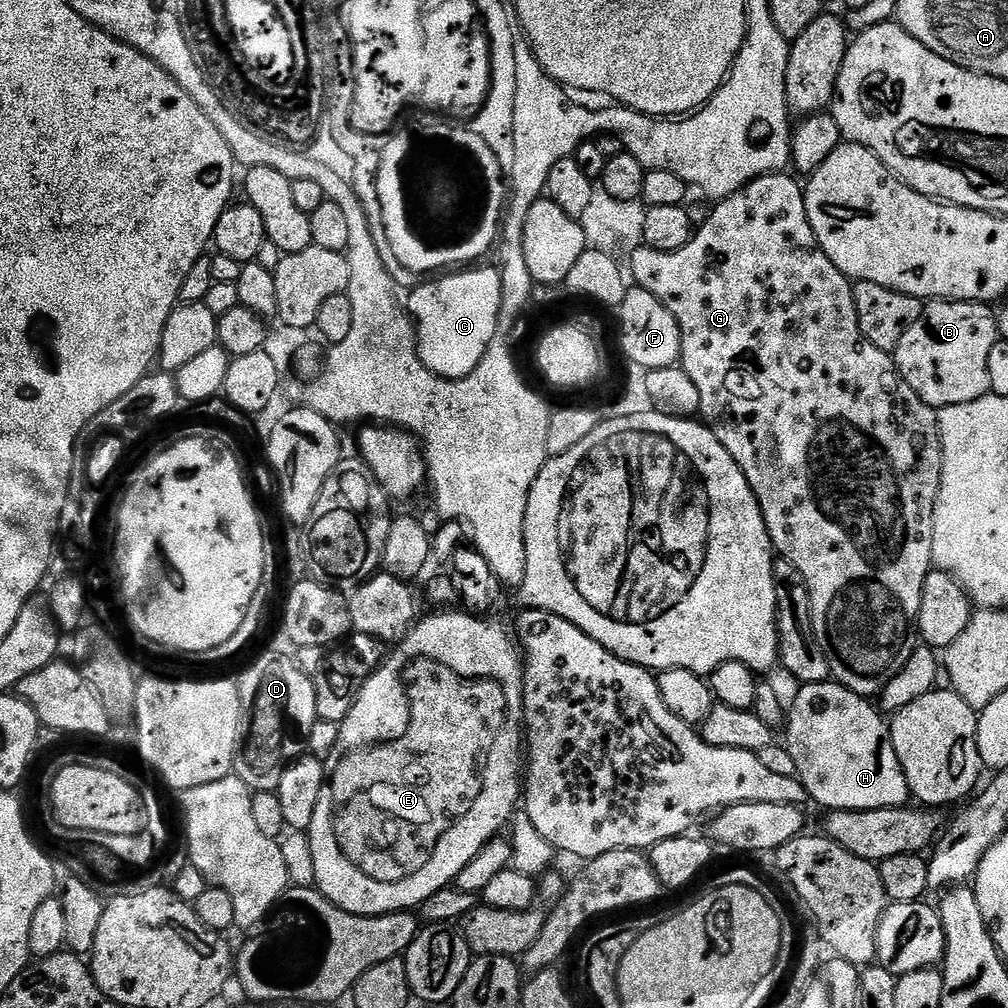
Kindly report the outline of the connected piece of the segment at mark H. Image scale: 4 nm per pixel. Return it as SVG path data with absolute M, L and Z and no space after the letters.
M829 678L817 684L800 684L796 697L786 712L786 747L794 758L796 776L808 791L808 799L814 805L821 804L824 810L861 812L879 808L902 808L909 803L910 793L906 774L894 754L894 742L890 724L878 711L871 699L854 694L846 686Z

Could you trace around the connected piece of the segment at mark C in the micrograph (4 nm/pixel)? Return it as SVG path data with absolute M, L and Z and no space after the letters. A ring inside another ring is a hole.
M497 267L468 268L431 279L406 298L423 364L447 380L463 380L480 364L499 331L501 276Z

